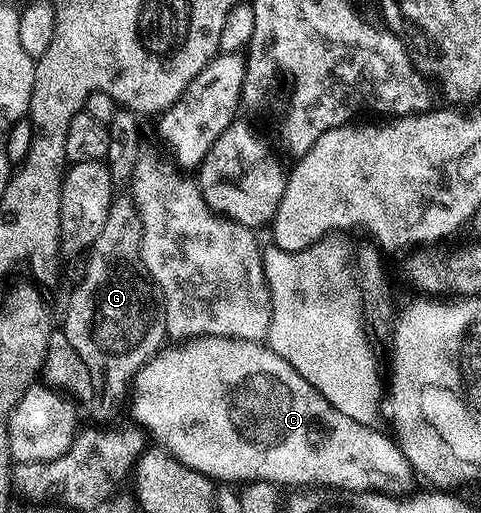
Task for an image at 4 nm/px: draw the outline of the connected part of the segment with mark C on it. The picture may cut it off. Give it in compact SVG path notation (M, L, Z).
M193 337L184 340L182 343L175 343L170 347L164 347L149 358L139 368L139 372L133 378L133 392L130 394L131 409L135 412L134 424L138 428L151 433L156 437L158 444L172 457L178 461L185 461L193 471L203 473L206 477L219 481L239 481L238 483L250 483L253 481L267 481L276 487L283 485L295 485L291 487L319 487L315 485L328 485L331 489L348 489L352 495L361 493L394 493L396 495L407 495L415 488L417 474L412 469L407 456L400 451L395 443L394 436L382 433L375 429L374 424L366 425L357 423L357 419L349 419L342 411L337 411L325 395L318 393L308 381L302 377L292 365L281 355L277 355L263 341L246 341L240 337Z

